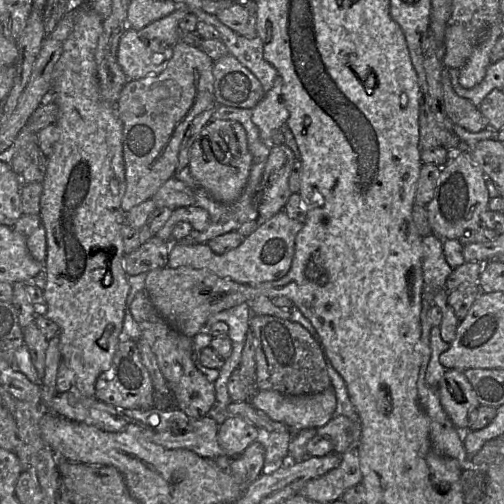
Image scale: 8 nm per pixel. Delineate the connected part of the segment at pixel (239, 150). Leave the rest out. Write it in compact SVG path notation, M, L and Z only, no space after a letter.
M232 120L207 123L191 146L189 161L191 176L213 199L224 204L235 202L247 184L252 166L245 129Z

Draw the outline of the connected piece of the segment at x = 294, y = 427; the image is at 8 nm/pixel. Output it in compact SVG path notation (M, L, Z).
M332 386L323 392L302 396L258 390L249 402L293 432L322 427L336 415L336 395Z

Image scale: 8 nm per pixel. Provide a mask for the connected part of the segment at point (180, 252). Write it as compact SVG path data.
M279 211L247 236L238 247L225 254L215 254L207 244L174 242L170 248L166 266L207 270L220 278L247 285L279 280L291 267L295 238L302 227L302 223L290 219L284 211Z

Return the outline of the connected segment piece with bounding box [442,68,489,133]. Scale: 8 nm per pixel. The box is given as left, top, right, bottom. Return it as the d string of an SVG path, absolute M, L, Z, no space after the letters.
M442 71L444 107L451 121L469 132L477 133L489 128L488 120L470 100L458 96L451 84L449 72Z

